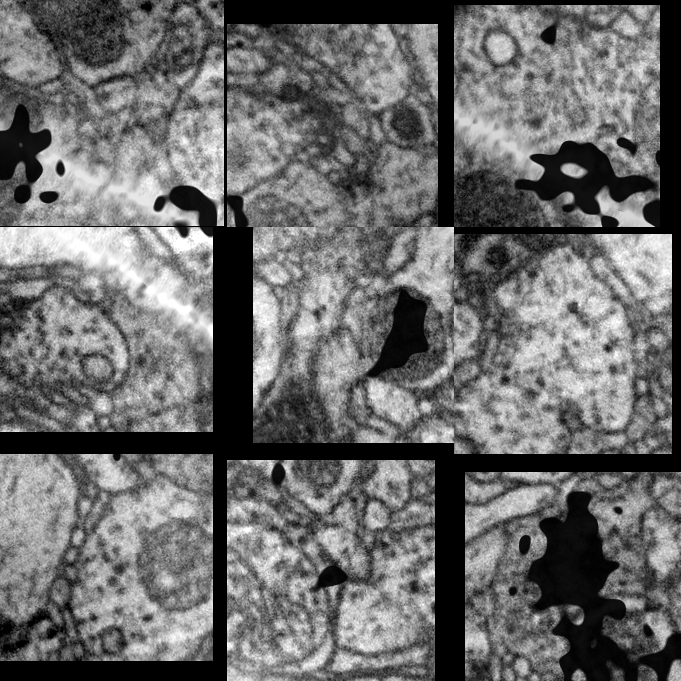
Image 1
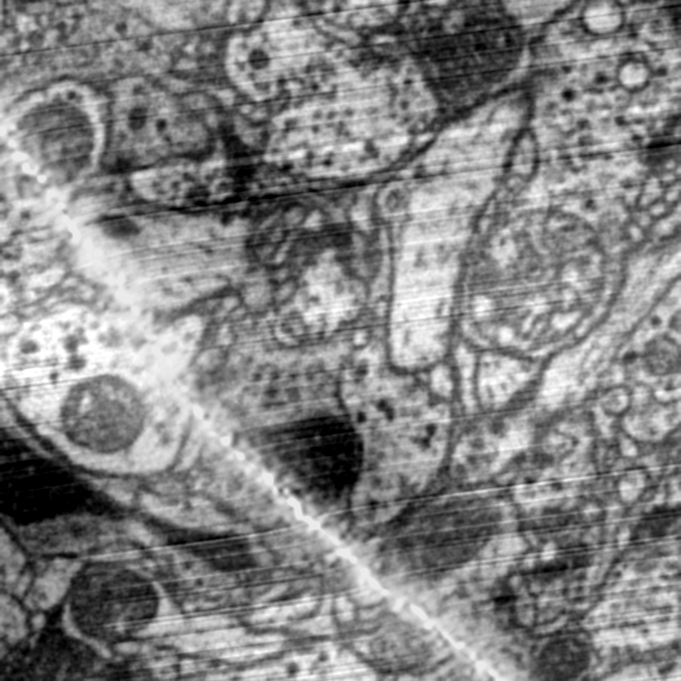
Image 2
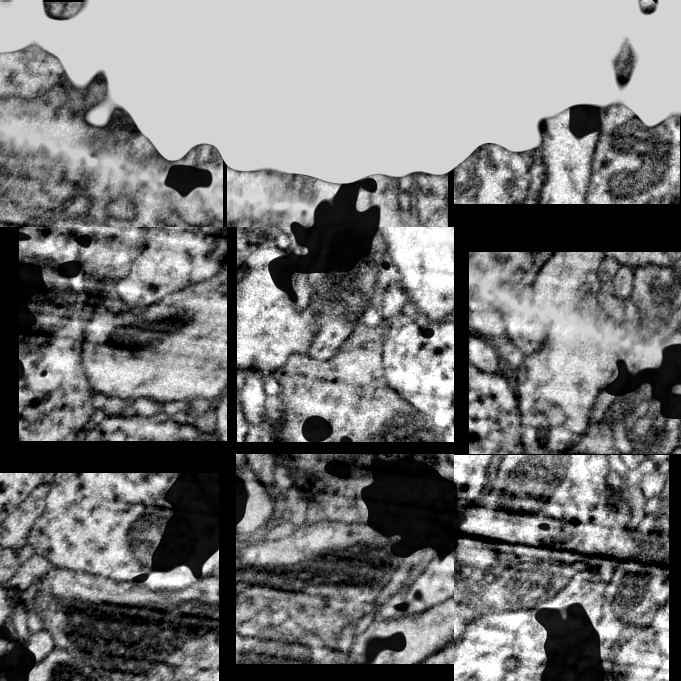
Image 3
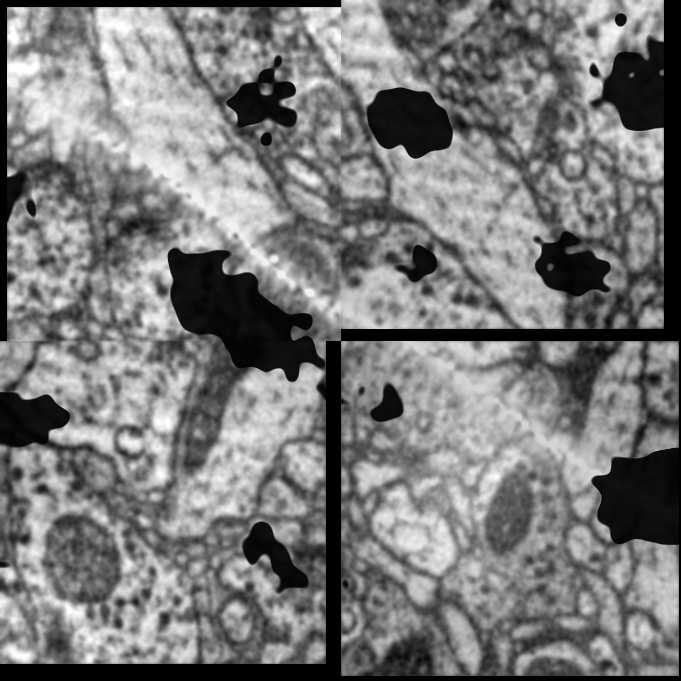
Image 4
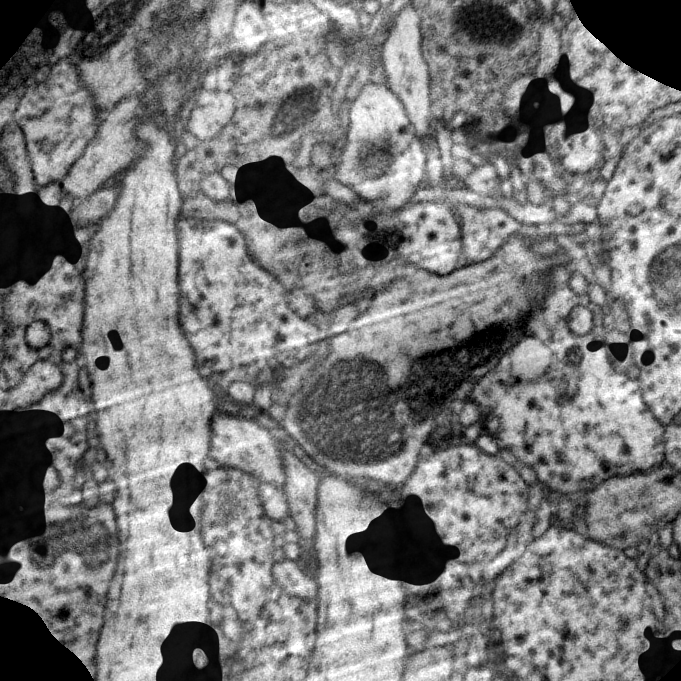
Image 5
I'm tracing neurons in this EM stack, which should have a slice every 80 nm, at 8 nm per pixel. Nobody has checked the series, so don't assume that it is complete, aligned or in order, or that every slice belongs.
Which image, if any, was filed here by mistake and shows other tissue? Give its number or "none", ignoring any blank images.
none

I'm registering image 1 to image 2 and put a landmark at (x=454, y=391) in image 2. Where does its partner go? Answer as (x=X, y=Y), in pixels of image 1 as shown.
(x=368, y=675)

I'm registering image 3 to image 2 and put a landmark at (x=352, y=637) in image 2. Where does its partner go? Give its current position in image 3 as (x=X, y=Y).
(x=481, y=599)

